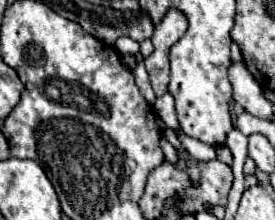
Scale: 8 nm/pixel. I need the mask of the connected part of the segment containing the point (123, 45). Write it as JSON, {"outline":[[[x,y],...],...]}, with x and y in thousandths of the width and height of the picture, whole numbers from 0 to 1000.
{"outline":[[[433,173],[425,191],[418,191],[418,218],[440,236],[440,245],[505,245],[505,191],[491,191],[484,173]]]}

